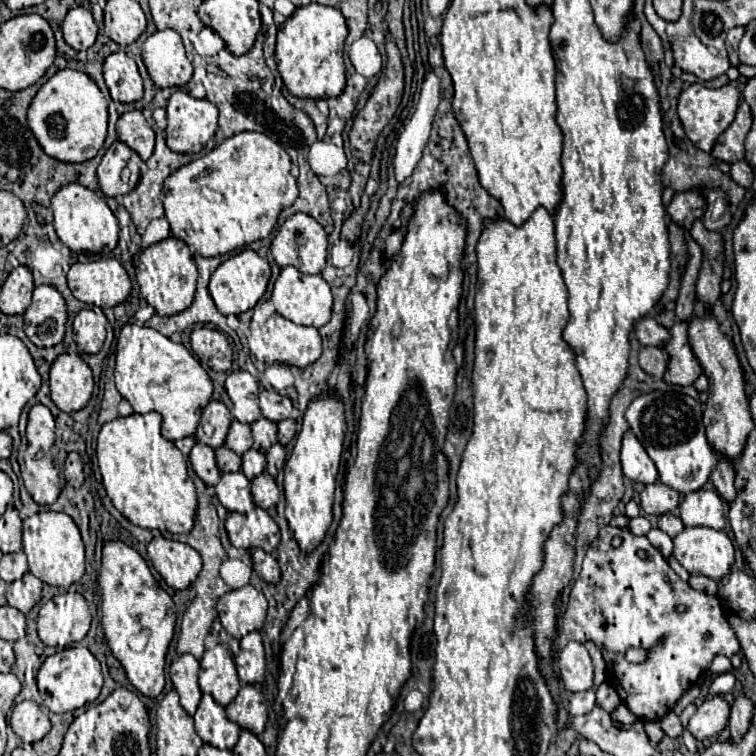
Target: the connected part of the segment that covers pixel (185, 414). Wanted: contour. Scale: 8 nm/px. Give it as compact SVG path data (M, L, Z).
M126 324L122 328L116 344L114 376L118 392L132 404L134 412L156 410L162 414L162 434L172 442L196 432L202 410L212 398L212 380L190 350L148 326Z

